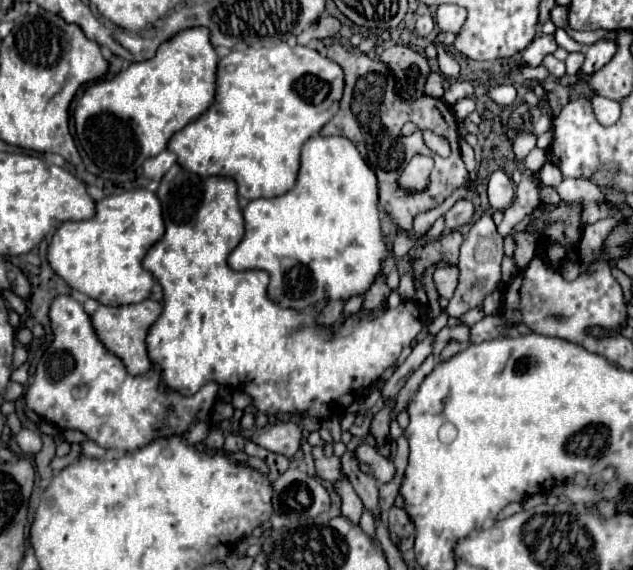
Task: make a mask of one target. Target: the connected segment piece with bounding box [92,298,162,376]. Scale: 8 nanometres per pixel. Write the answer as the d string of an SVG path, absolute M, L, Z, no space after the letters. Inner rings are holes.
M142 300L138 304L128 304L128 306L98 306L96 312L92 314L92 324L94 324L94 330L98 334L98 340L102 342L102 346L118 356L126 368L128 374L136 376L136 374L144 374L152 368L152 362L148 360L148 354L146 354L146 334L148 334L148 328L156 322L156 318L162 314L162 304L160 302L154 302L154 300Z

